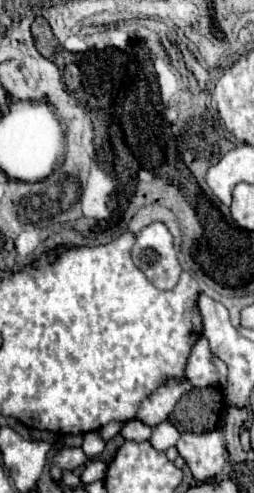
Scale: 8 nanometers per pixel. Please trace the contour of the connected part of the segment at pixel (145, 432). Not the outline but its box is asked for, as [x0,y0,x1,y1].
[122,419,154,441]

